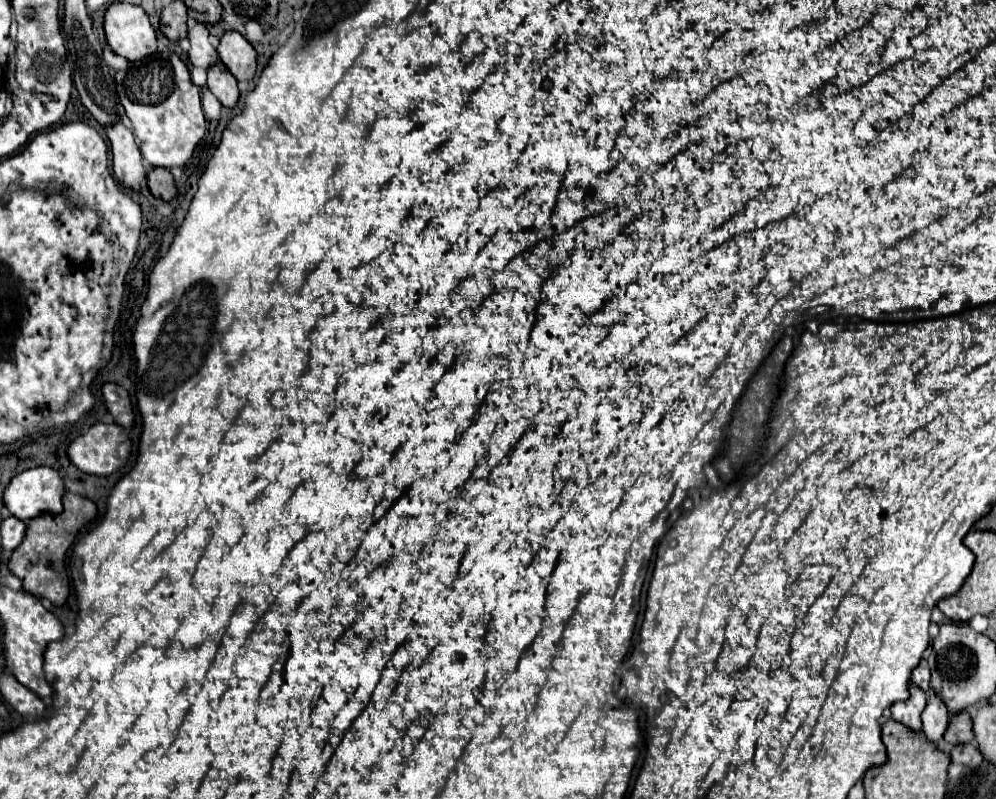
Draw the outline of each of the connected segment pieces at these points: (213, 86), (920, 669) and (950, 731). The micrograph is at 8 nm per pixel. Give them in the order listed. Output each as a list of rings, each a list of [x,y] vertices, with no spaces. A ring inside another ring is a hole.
[[[216,61],[208,69],[208,89],[218,97],[224,107],[234,107],[240,95],[234,75],[226,69],[226,65],[222,65],[222,61]]]
[[[920,661],[918,667],[912,669],[912,681],[924,691],[930,689],[930,667],[926,661]]]
[[[964,709],[962,713],[956,713],[956,715],[950,715],[950,721],[948,721],[948,729],[944,733],[944,741],[950,743],[950,745],[956,745],[956,743],[968,743],[974,739],[974,733],[972,733],[972,719],[968,715],[968,711]]]

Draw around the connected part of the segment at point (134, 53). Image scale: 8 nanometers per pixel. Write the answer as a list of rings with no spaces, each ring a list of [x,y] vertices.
[[[114,3],[104,13],[106,41],[116,55],[128,61],[144,59],[156,51],[156,31],[142,7]]]

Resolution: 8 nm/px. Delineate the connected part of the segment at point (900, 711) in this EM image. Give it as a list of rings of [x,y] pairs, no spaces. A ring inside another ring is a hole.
[[[910,683],[910,699],[908,701],[898,701],[890,707],[892,711],[892,719],[904,723],[906,727],[910,727],[912,731],[920,731],[922,729],[922,721],[920,715],[926,707],[926,693],[920,691],[914,683]]]

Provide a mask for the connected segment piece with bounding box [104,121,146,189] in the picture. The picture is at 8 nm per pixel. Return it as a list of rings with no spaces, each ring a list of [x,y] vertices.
[[[122,121],[104,127],[104,131],[110,141],[110,149],[114,157],[112,169],[116,179],[126,187],[136,189],[138,181],[146,177],[146,167],[142,165],[142,155],[134,141],[132,131]]]

